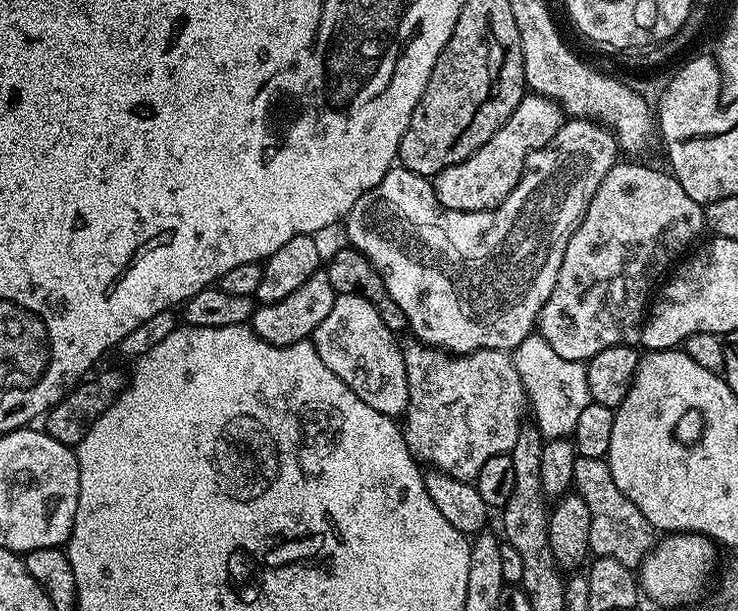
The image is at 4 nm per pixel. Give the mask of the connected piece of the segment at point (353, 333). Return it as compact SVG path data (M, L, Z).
M337 295L334 310L330 310L326 318L322 318L320 325L312 331L310 339L322 362L326 362L326 366L330 366L330 370L334 370L334 374L342 378L342 382L346 382L346 386L350 386L350 390L354 390L354 394L358 394L358 398L366 402L366 406L374 406L374 410L391 418L400 418L407 413L410 407L408 375L402 344L396 341L399 340L397 333L392 332L390 326L386 326L386 322L382 322L382 314L378 314L378 310L370 302L366 302L366 298Z

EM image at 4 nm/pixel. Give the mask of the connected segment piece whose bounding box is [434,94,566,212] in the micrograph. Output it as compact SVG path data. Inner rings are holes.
M526 94L506 122L470 158L442 170L434 178L436 197L443 208L459 212L489 212L516 189L528 167L528 157L558 134L566 116L550 98Z

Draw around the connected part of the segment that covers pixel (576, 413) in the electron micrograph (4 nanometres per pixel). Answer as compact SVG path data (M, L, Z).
M538 334L526 337L518 347L511 349L510 355L514 362L514 370L518 370L518 378L522 378L522 386L527 401L531 404L531 411L533 408L536 414L534 424L535 427L539 428L540 435L544 437L545 441L571 437L574 426L578 426L578 417L582 415L582 410L586 410L586 406L593 403L590 386L588 385L587 363L570 358L561 358L550 347L550 342L546 342L546 338L542 338Z

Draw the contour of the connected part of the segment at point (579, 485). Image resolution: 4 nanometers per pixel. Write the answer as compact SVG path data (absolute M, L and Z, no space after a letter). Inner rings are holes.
M577 456L574 462L572 488L575 495L580 496L590 510L591 555L614 558L622 562L622 566L633 570L639 569L641 562L654 547L654 529L642 514L642 510L638 510L638 506L634 506L634 502L630 502L630 498L626 498L622 490L618 490L618 482L614 482L614 474L607 459Z

